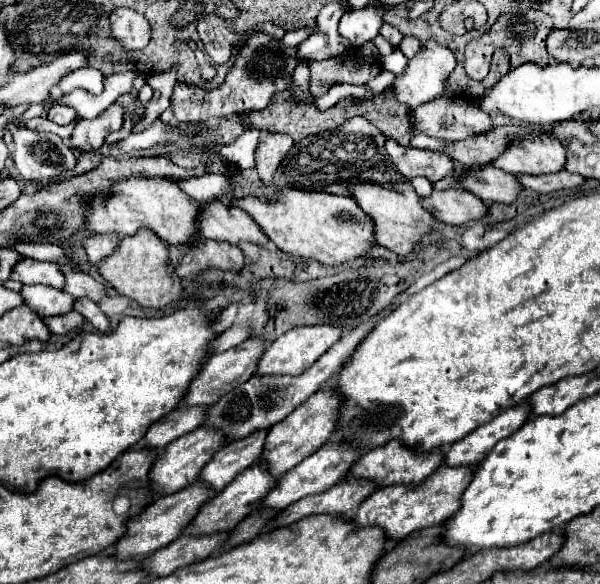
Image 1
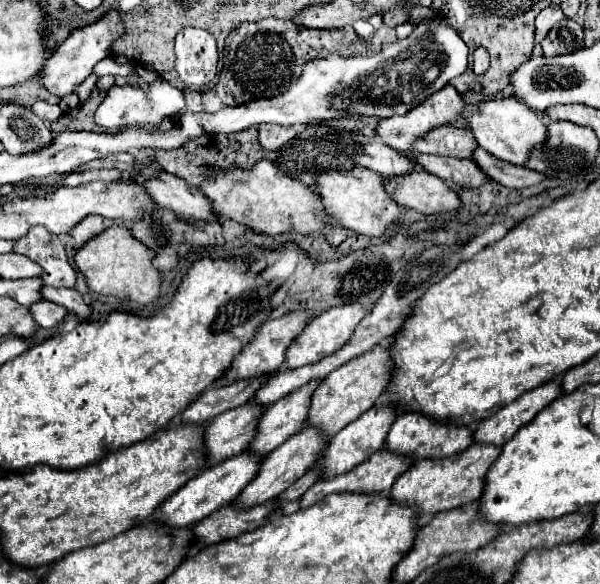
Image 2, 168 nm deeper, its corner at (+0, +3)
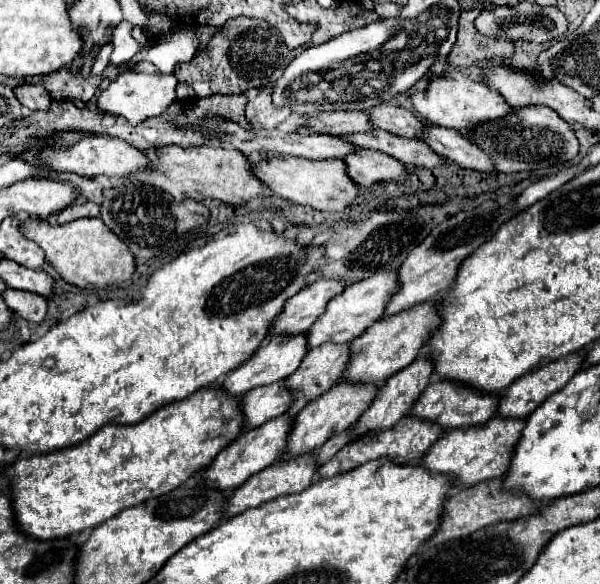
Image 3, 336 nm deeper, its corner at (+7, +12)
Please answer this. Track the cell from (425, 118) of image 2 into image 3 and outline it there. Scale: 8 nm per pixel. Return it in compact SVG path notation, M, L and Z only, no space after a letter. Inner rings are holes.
M324 112L322 118L312 116L308 126L320 134L348 136L358 132L372 132L374 124L366 112Z

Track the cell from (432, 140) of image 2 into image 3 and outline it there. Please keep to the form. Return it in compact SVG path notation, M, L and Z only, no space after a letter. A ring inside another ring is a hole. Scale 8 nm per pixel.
M378 104L370 108L370 118L376 128L382 128L386 132L392 132L396 136L404 138L420 138L424 120L418 118L412 110L392 106L392 104Z

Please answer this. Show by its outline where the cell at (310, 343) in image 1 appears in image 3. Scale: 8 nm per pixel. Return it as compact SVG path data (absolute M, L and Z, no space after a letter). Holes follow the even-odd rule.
M384 272L378 276L370 276L358 284L348 286L344 292L340 292L328 302L324 314L310 326L310 330L306 332L306 348L312 350L324 342L348 344L350 340L360 336L366 328L370 328L370 324L374 324L382 316L384 304L394 292L396 292L396 272L390 272L390 274Z

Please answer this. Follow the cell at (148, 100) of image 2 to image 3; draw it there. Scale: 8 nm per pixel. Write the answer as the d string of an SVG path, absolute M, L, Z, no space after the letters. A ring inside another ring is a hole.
M124 72L120 74L102 94L98 96L98 110L102 114L114 114L124 116L132 126L160 116L172 102L176 102L176 76L172 74L136 74L136 72Z

